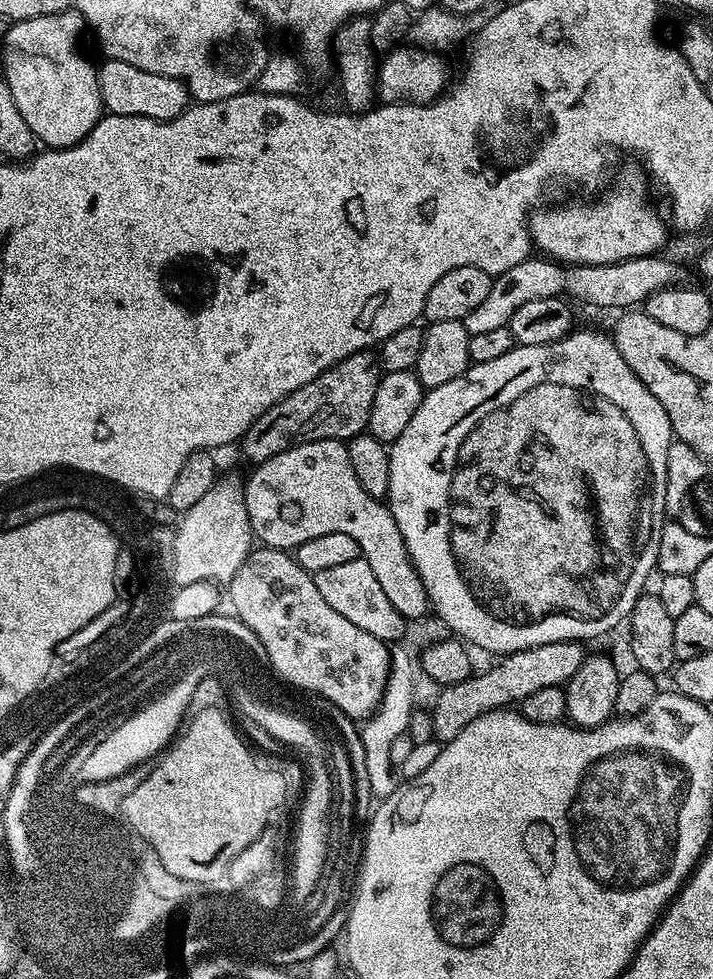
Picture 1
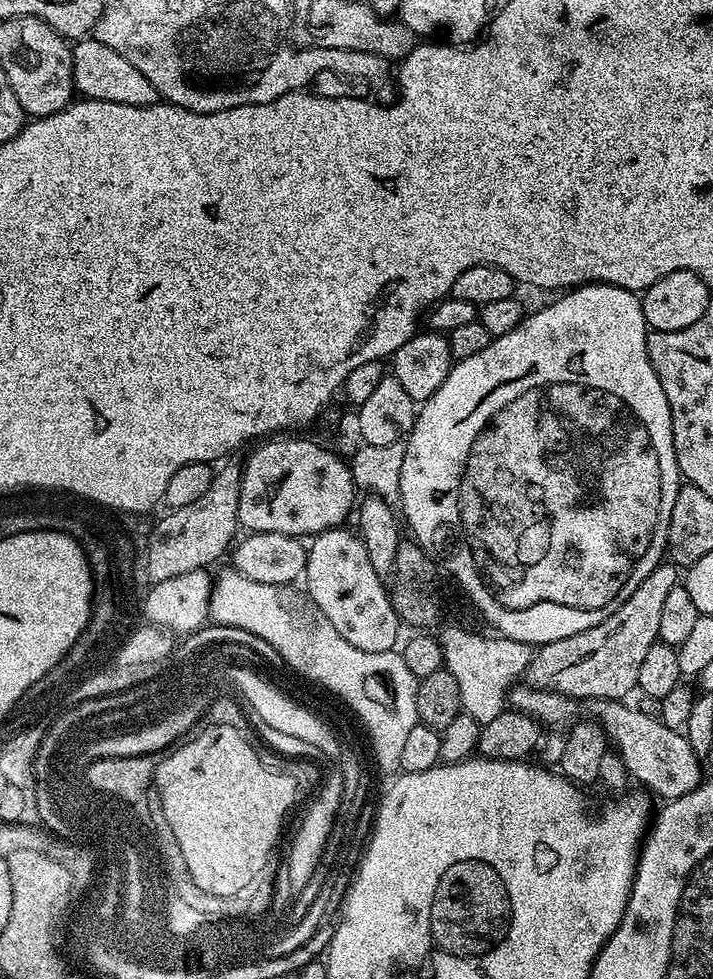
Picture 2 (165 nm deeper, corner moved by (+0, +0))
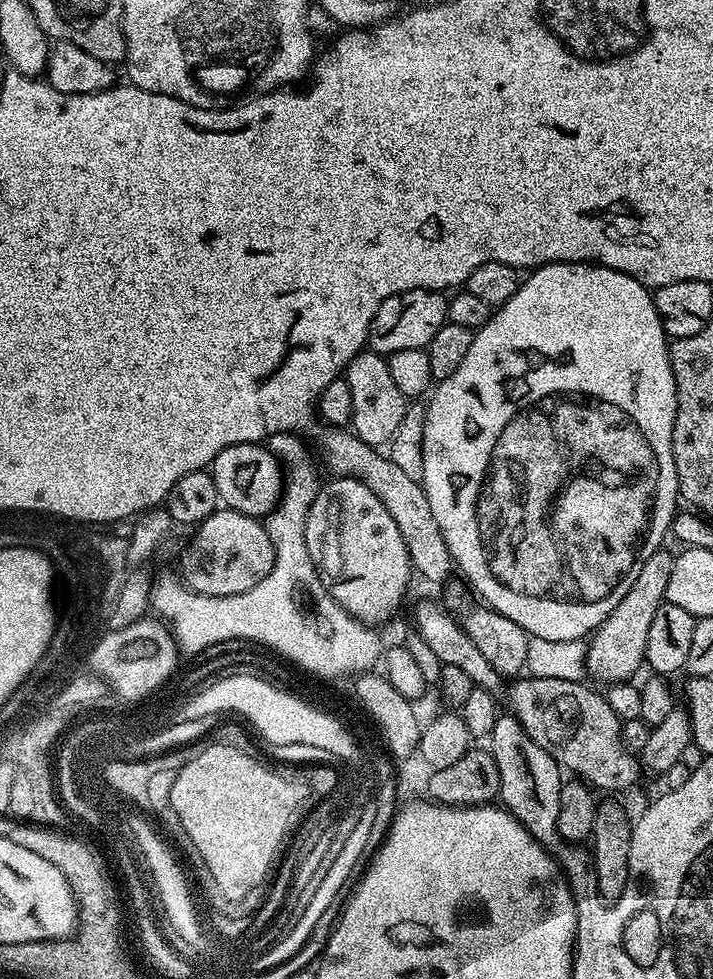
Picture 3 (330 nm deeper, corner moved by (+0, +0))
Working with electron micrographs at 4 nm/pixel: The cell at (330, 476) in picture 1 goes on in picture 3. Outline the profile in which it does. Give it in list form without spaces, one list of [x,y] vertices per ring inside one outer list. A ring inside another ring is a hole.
[[[263,443],[239,444],[222,449],[212,459],[210,471],[214,478],[214,486],[218,486],[221,501],[247,516],[267,517],[280,501],[286,479],[285,469],[279,459]]]

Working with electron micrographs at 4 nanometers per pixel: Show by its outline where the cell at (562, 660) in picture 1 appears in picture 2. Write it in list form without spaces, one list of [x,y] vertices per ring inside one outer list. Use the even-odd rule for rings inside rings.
[[[662,562],[614,614],[608,615],[597,626],[541,645],[525,670],[525,683],[576,700],[625,699],[626,694],[635,691],[639,667],[650,646],[659,639],[659,615],[662,614],[664,599],[679,580],[679,569],[670,562]]]

